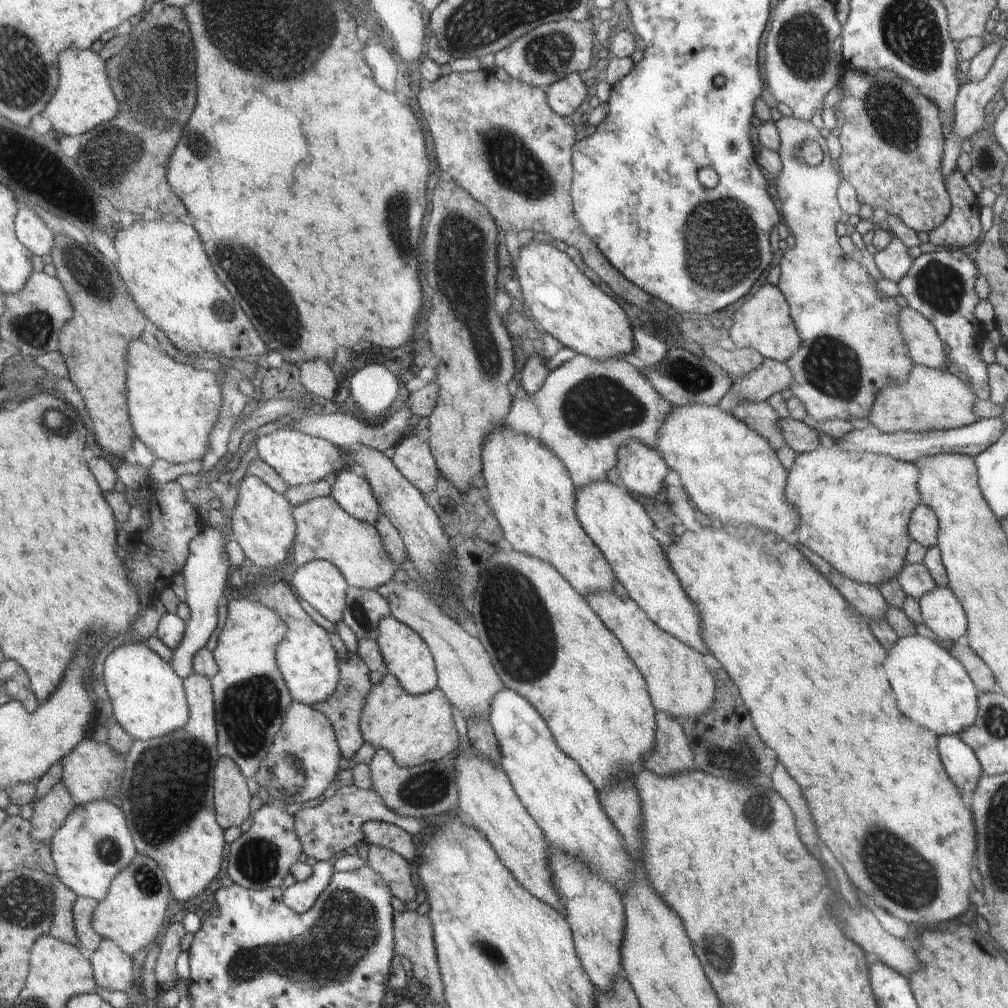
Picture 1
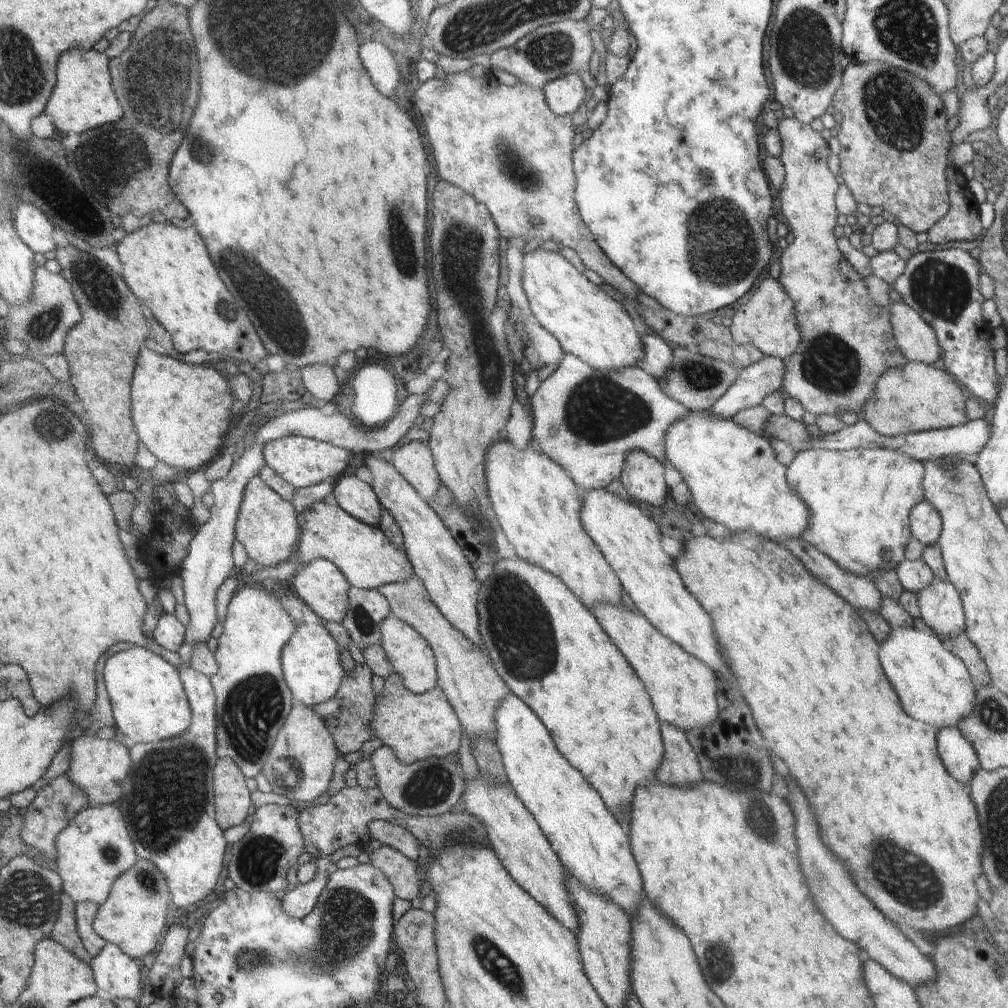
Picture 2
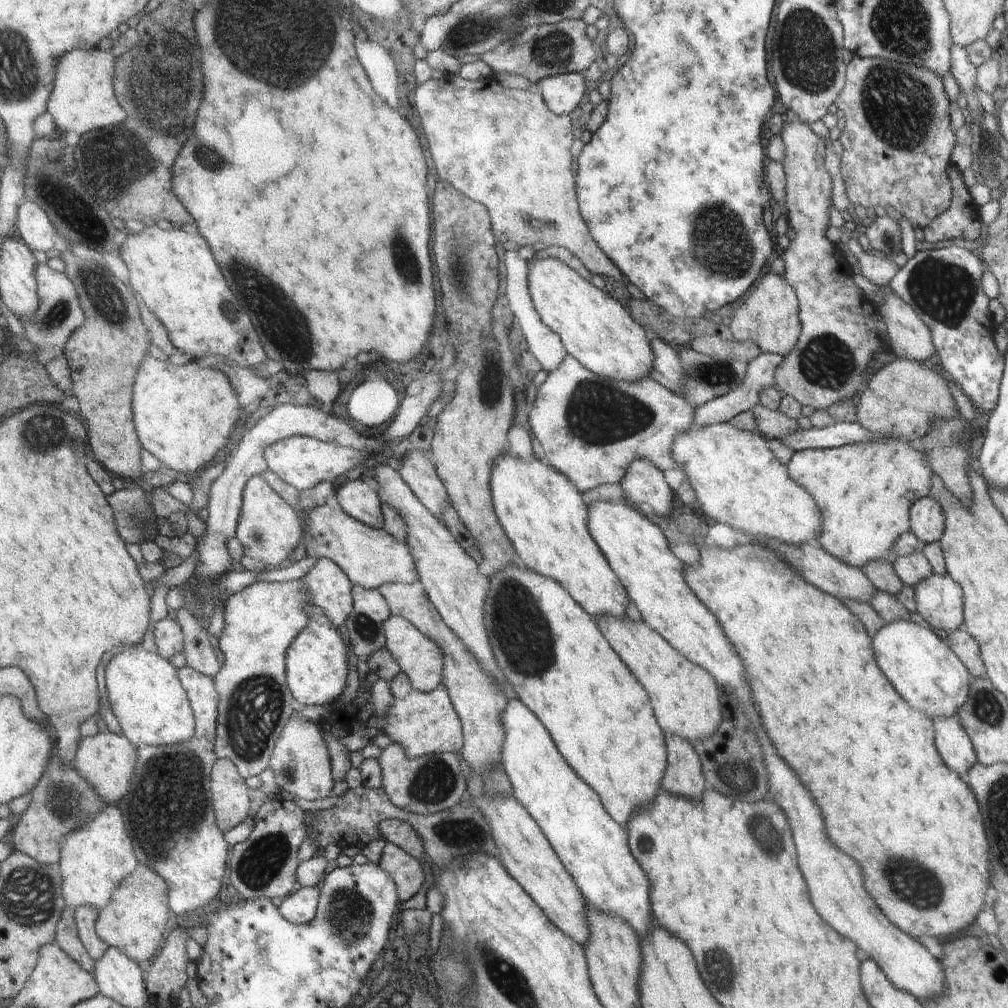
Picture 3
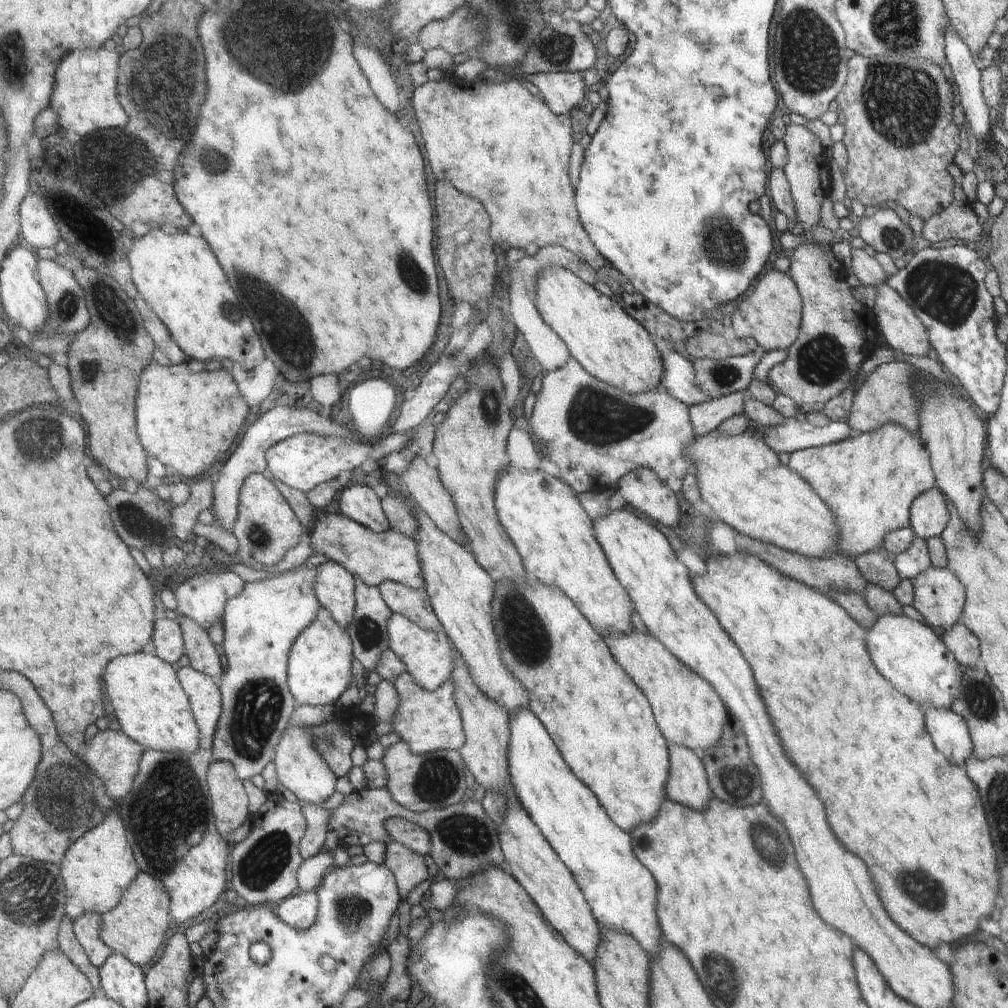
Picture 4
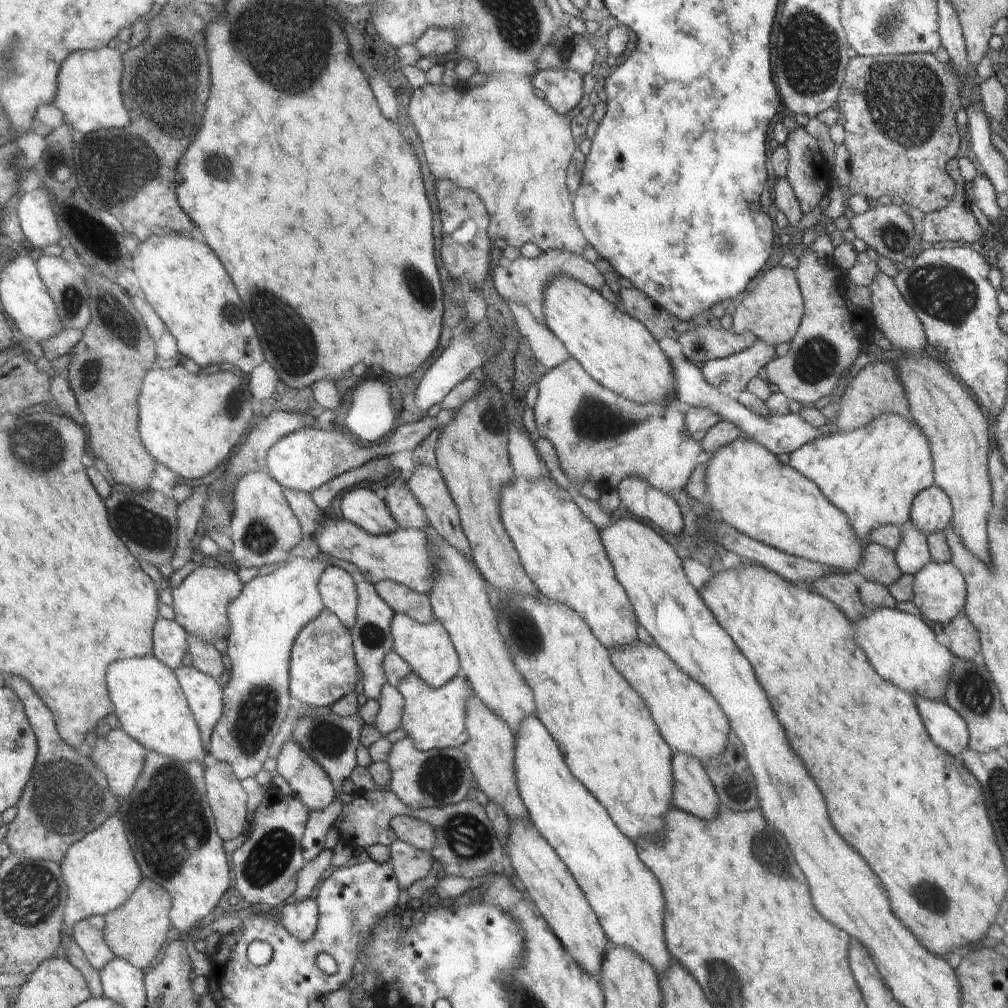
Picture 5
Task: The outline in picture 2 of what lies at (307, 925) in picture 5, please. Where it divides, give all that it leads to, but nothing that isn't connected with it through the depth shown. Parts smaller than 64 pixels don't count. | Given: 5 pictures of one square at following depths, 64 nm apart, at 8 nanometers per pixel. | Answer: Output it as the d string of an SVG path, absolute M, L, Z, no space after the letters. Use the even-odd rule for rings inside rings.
M322 856L317 860L318 872L316 878L287 889L282 895L282 908L293 918L308 916L318 902L322 890L328 882L328 875L332 869L329 856Z

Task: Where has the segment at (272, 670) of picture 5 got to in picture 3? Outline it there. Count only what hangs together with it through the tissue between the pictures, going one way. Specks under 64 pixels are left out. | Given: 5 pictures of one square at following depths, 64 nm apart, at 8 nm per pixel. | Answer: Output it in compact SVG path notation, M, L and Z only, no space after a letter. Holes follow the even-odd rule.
M302 579L287 582L257 581L227 600L226 624L219 640L224 661L222 672L215 679L220 692L217 756L218 759L233 760L242 778L256 776L267 769L270 756L273 756L272 750L289 722L292 710L297 709L292 708L293 694L286 686L288 681L284 680L284 658L290 644L308 624L308 616L304 612L306 604L310 604L310 598Z

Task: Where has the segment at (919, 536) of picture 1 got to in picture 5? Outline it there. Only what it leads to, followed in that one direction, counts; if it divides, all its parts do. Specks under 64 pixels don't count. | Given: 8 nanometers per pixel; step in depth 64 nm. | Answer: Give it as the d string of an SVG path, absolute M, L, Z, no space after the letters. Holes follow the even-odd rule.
M934 484L916 496L912 513L914 526L925 535L945 531L953 518L952 501Z

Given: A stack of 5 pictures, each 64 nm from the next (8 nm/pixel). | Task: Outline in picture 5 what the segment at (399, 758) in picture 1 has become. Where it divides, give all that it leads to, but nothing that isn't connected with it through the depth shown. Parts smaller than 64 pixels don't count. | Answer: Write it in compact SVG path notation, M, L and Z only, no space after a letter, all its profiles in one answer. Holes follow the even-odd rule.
M416 673L404 676L397 689L404 698L404 714L400 727L408 732L418 750L443 749L444 747L462 747L469 740L466 728L466 700L472 696L473 689L463 674L458 674L444 687L430 688Z

